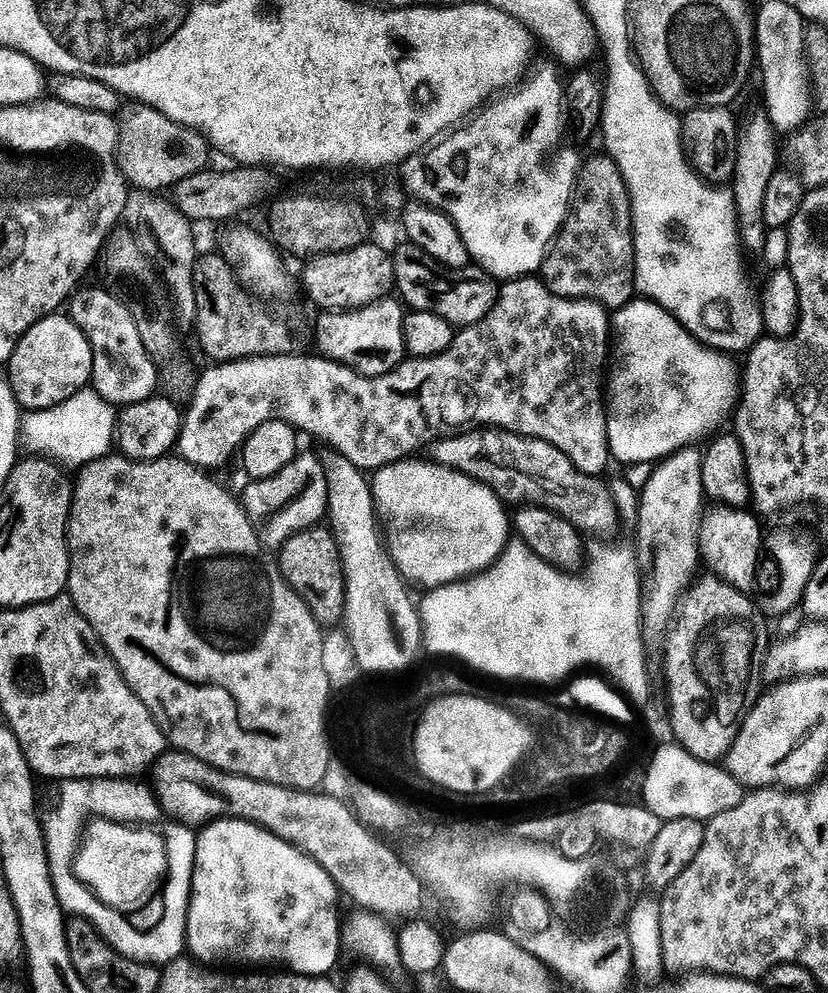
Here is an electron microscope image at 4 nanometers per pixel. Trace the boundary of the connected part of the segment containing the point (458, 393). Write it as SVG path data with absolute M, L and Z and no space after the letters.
M517 278L507 281L499 289L496 305L477 324L471 324L469 328L457 331L452 337L452 345L446 351L437 356L427 356L424 360L415 358L405 359L404 363L397 366L393 372L387 372L385 376L362 376L354 369L345 367L344 364L336 364L319 354L313 356L292 356L293 354L281 354L278 356L252 356L249 360L233 360L220 362L197 379L194 384L196 393L192 396L192 405L183 413L180 425L180 439L178 441L178 455L181 460L190 462L195 468L212 470L223 460L228 460L232 452L228 448L243 445L248 435L258 430L260 424L267 420L285 420L293 428L301 433L309 432L320 440L325 440L333 449L333 453L346 457L355 468L361 470L375 470L384 468L387 464L397 464L399 460L406 460L417 455L416 452L423 444L431 445L441 438L451 437L457 430L468 430L473 426L487 426L489 429L501 429L505 432L513 432L519 436L528 436L532 440L550 442L582 474L587 476L603 477L604 471L610 465L610 453L608 450L608 409L606 407L606 369L610 364L610 316L600 304L593 300L567 300L554 295L539 278Z

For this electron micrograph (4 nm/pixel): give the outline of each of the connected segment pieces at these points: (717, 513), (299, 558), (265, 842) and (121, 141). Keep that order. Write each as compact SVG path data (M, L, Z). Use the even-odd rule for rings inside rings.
M716 506L713 512L703 513L699 523L699 555L703 563L709 564L711 571L733 588L747 589L756 563L760 560L760 524L751 516L751 511Z
M317 526L294 534L278 552L280 572L284 583L304 600L316 623L325 629L332 628L346 616L346 589L344 569L340 563L340 549L329 529Z
M218 820L209 823L196 838L196 869L192 875L192 901L188 904L186 948L197 961L208 966L215 965L215 960L229 960L232 964L252 964L248 966L276 964L272 966L283 966L293 974L327 977L331 973L328 971L339 962L340 956L342 957L340 900L342 901L342 893L330 878L330 874L326 874L326 870L322 870L318 862L297 850L293 844L288 844L285 840L277 838L274 833L245 820Z
M140 106L137 109L137 112L132 112L125 118L124 133L121 136L119 133L118 143L114 148L114 155L120 172L133 189L147 190L152 193L166 190L162 188L172 190L175 189L178 182L196 176L209 167L208 152L210 153L210 148L200 133L195 132L192 128L182 126L170 118L166 118L161 112L153 108Z

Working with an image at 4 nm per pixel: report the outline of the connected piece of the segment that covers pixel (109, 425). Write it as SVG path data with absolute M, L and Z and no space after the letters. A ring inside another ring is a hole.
M85 390L56 408L28 412L22 420L22 444L32 451L29 453L33 457L47 458L65 469L79 470L90 462L103 460L113 451L117 419L113 405L107 404L95 390Z

